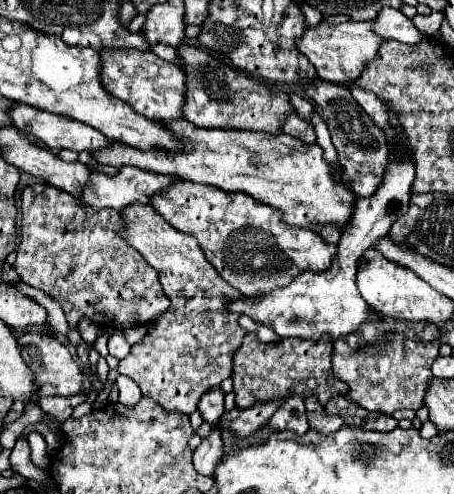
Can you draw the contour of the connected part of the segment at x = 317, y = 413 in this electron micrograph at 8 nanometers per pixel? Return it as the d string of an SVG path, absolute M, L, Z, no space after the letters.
M306 399L306 413L308 413L308 423L310 423L310 429L322 433L322 435L330 435L334 431L338 431L344 423L342 423L342 417L338 415L324 415L324 407L316 401L316 399Z

